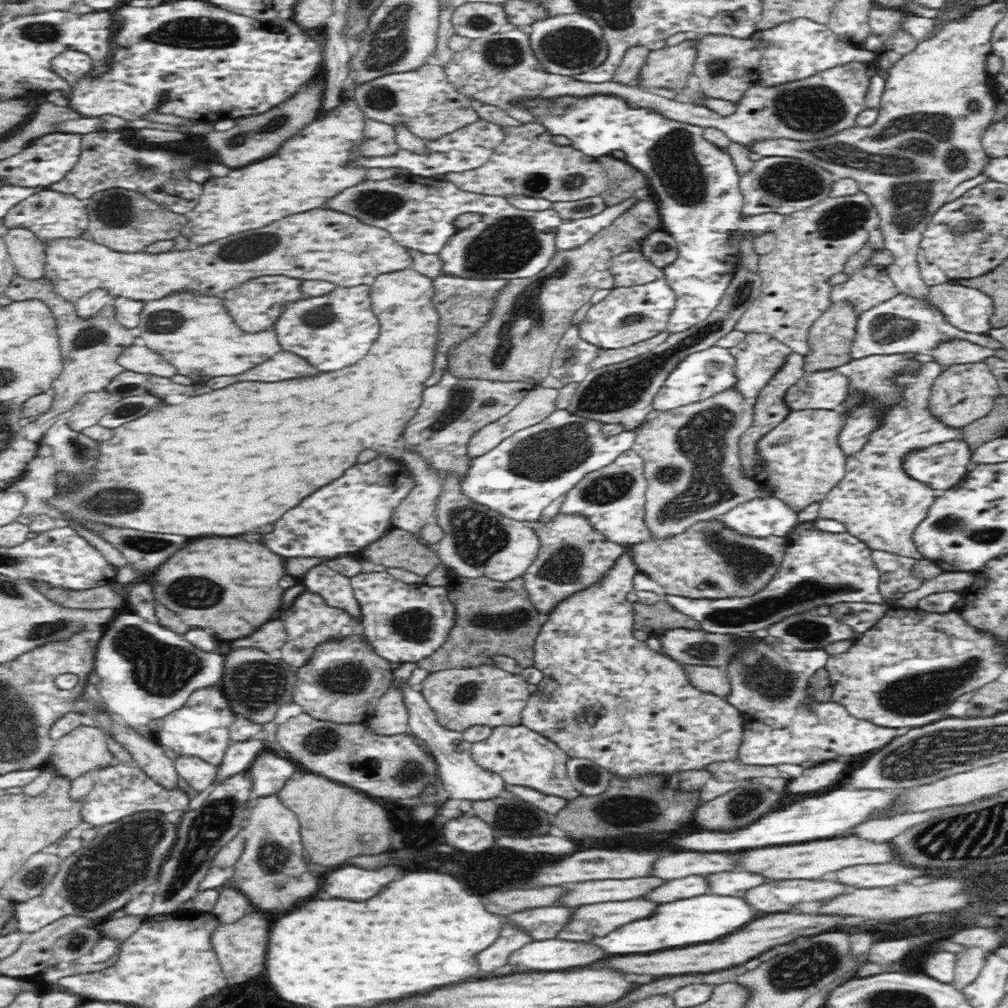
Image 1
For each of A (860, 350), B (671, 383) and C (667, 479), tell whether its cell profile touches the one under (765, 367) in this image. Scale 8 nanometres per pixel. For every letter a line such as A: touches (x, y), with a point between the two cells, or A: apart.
A: apart
B: touches (734, 366)
C: touches (742, 394)

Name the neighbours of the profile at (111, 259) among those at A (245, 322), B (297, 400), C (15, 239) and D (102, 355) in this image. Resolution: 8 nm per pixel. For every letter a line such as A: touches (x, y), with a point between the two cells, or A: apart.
A: touches (259, 277)
B: touches (388, 272)
C: touches (43, 249)
D: touches (55, 290)

